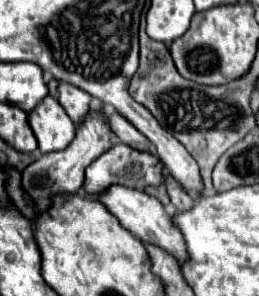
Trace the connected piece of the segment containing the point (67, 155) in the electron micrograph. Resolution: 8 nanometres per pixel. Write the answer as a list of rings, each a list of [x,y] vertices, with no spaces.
[[[91,111],[87,115],[87,119],[77,125],[77,135],[69,143],[69,147],[65,147],[63,151],[57,151],[57,153],[45,153],[35,163],[25,167],[21,185],[23,185],[23,191],[33,199],[37,211],[47,211],[53,195],[75,195],[75,193],[79,193],[79,189],[83,185],[83,171],[87,169],[87,165],[93,159],[97,159],[101,153],[105,153],[113,145],[113,137],[115,135],[107,125],[105,115]]]

